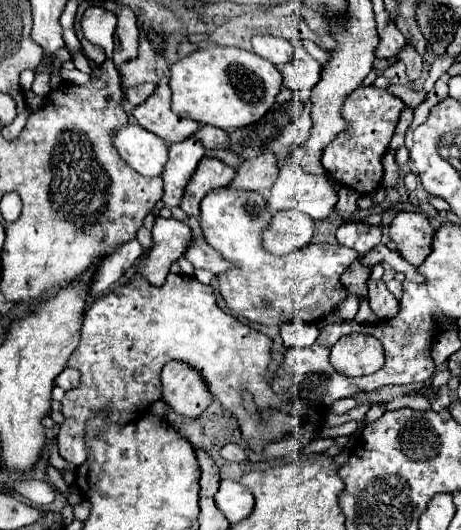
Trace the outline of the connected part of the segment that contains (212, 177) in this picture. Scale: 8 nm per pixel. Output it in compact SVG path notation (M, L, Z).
M203 158L201 166L197 166L197 174L193 174L193 182L189 182L189 190L185 190L185 198L181 202L181 210L187 216L199 216L201 200L217 188L225 188L235 178L235 168L215 160Z

